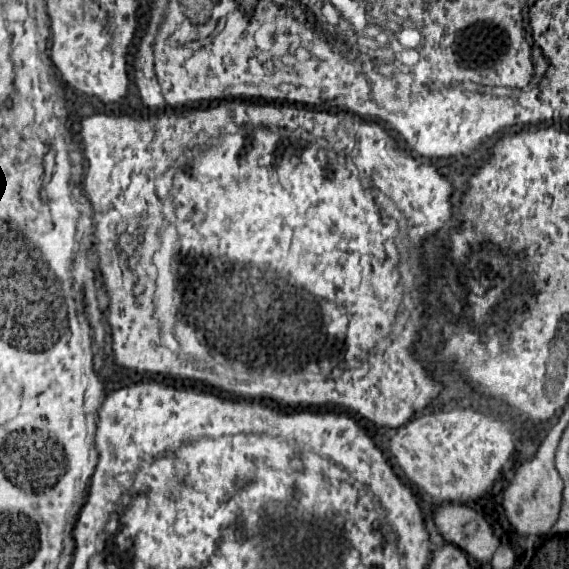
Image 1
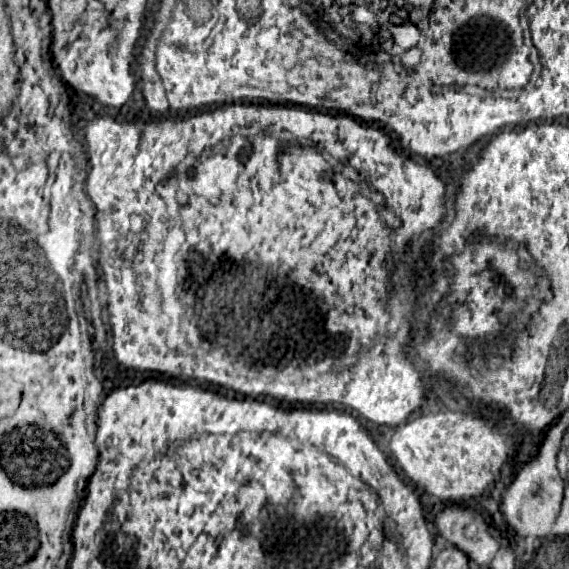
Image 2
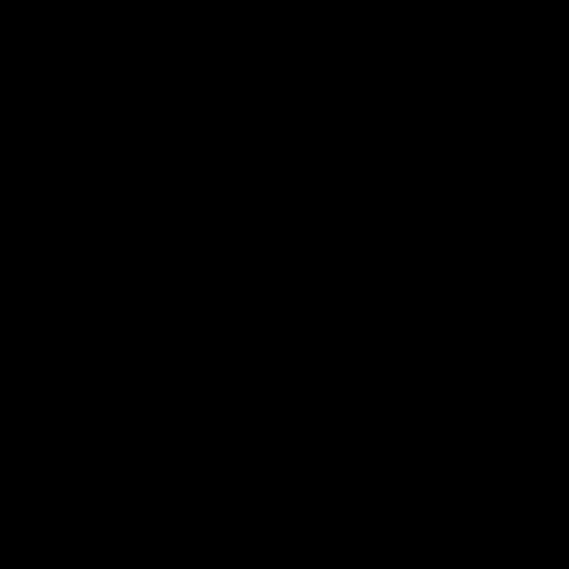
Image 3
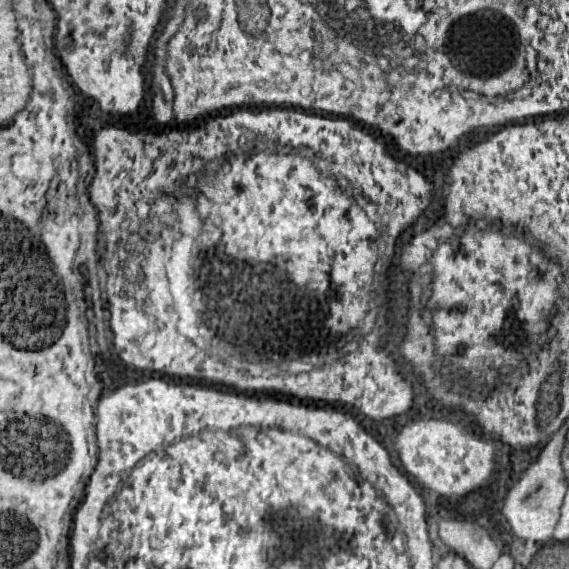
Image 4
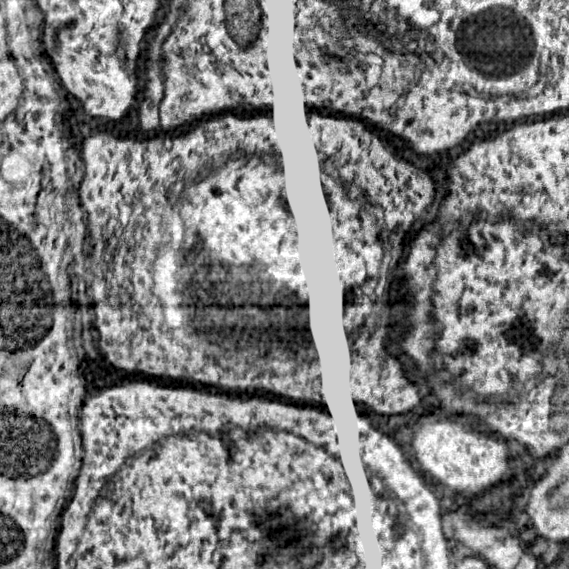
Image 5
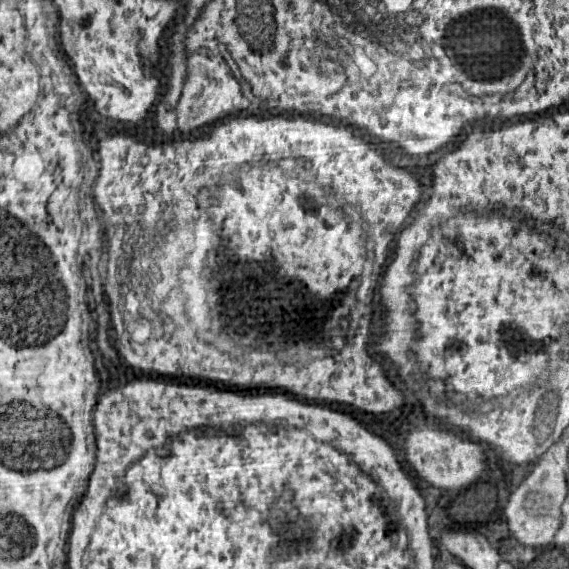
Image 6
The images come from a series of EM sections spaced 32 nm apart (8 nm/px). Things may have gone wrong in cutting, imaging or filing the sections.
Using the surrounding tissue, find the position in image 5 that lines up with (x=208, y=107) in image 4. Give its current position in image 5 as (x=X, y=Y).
(x=192, y=109)

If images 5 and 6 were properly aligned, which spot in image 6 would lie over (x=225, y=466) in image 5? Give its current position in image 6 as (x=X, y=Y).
(x=237, y=465)

